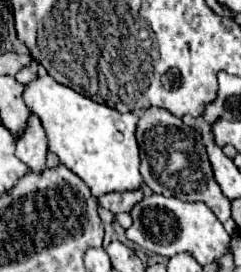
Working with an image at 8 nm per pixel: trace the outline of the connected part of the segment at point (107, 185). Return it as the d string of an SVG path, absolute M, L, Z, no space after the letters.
M47 73L39 75L25 87L25 105L41 119L47 133L49 151L57 153L59 161L79 175L91 189L93 197L117 191L135 191L145 185L139 165L139 145L135 139L137 113L119 113L107 105L95 103L73 89L59 85Z

